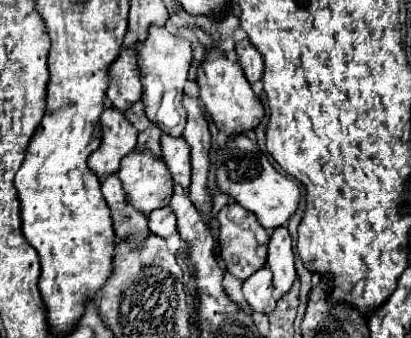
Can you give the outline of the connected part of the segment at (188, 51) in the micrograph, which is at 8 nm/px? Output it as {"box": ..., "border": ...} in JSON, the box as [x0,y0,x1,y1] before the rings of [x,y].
{"box":[134,26,192,122],"border":[[[150,26],[148,38],[144,42],[136,42],[134,52],[138,58],[142,86],[144,86],[142,102],[146,108],[146,116],[154,122],[154,116],[158,116],[158,108],[160,108],[160,102],[166,92],[176,90],[180,96],[184,94],[184,82],[188,80],[188,70],[192,64],[192,46],[190,46],[190,40],[170,34],[170,30],[166,26]]]}

